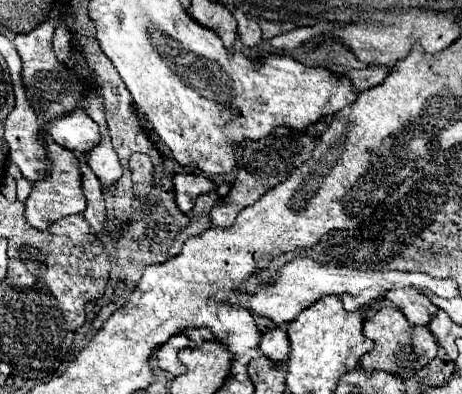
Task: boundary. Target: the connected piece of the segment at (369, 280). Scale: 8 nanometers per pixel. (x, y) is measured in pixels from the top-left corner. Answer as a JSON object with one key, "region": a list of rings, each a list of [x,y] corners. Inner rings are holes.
{"region":[[[294,258],[280,270],[280,278],[268,284],[266,288],[260,288],[256,294],[248,294],[250,308],[264,318],[270,318],[274,324],[282,326],[292,322],[296,314],[312,306],[324,296],[336,294],[342,300],[342,306],[346,312],[354,310],[368,310],[374,308],[380,298],[386,296],[388,290],[402,288],[402,272],[398,270],[356,270],[348,266],[328,266],[314,262],[310,258]]]}

